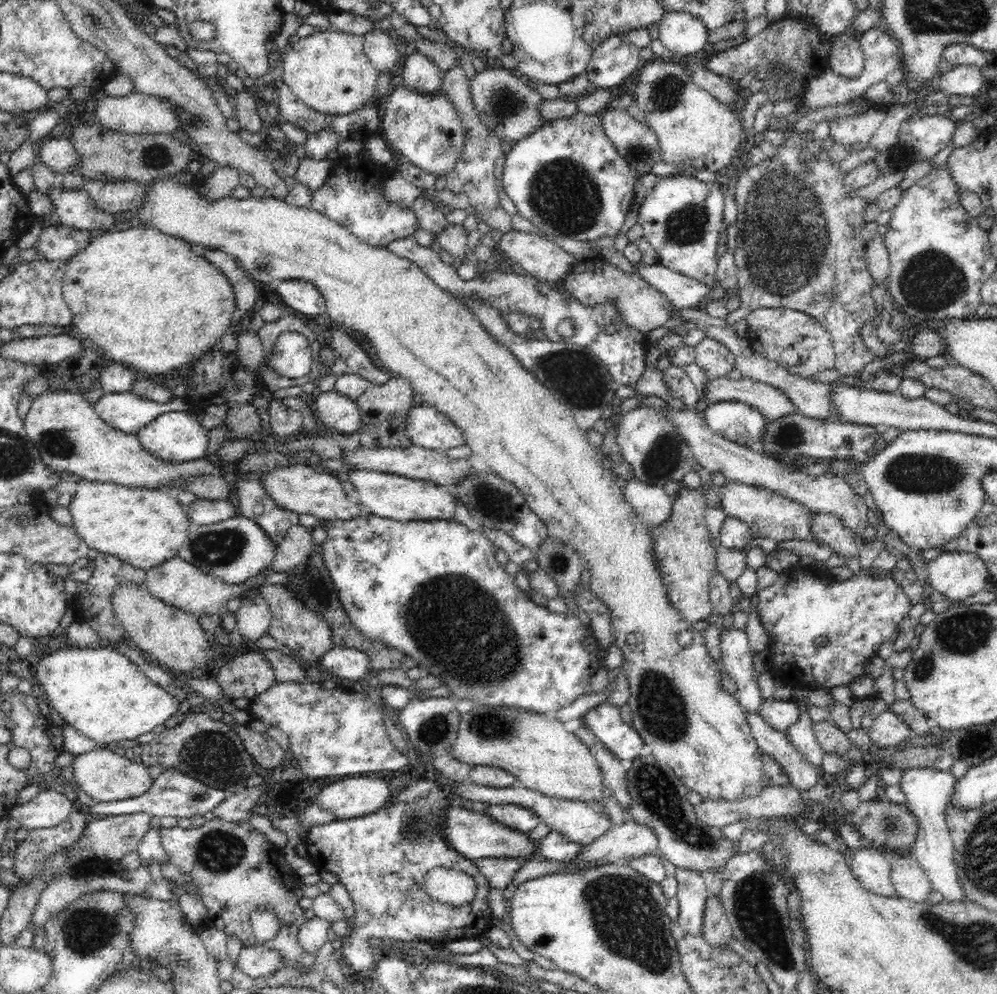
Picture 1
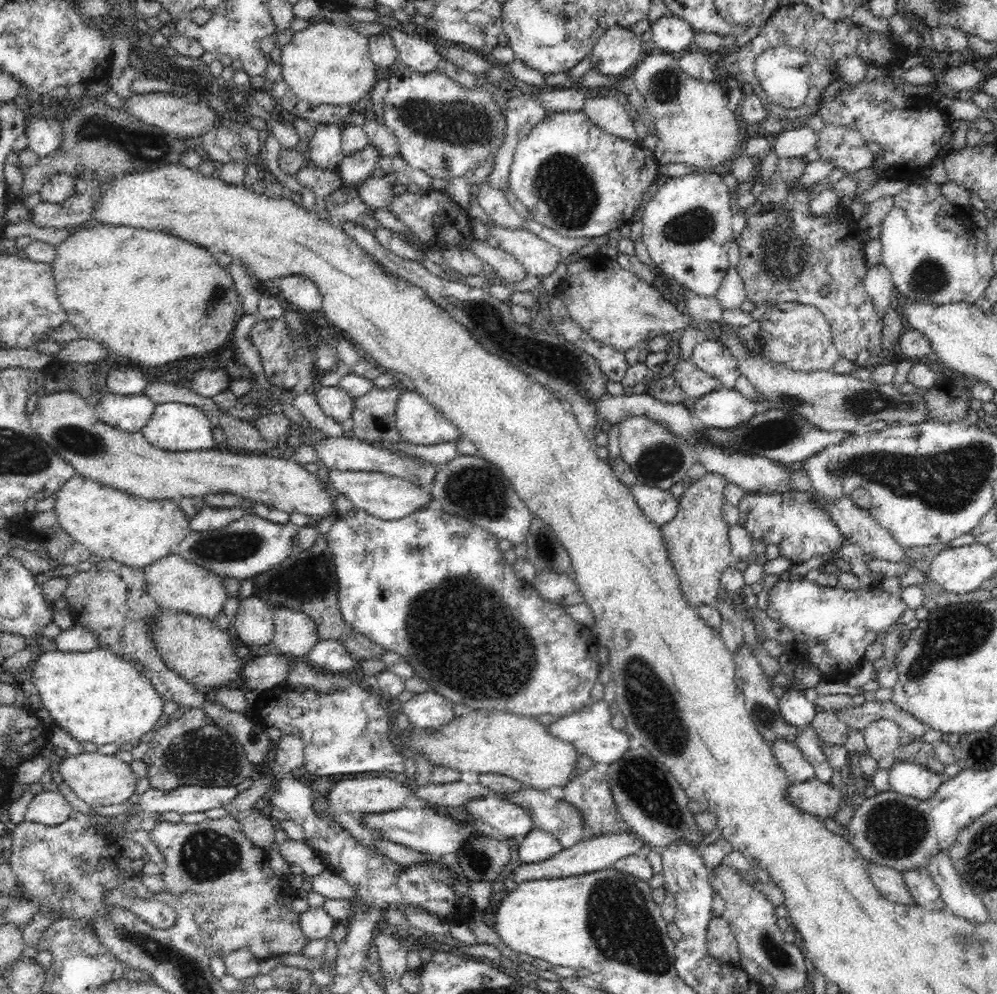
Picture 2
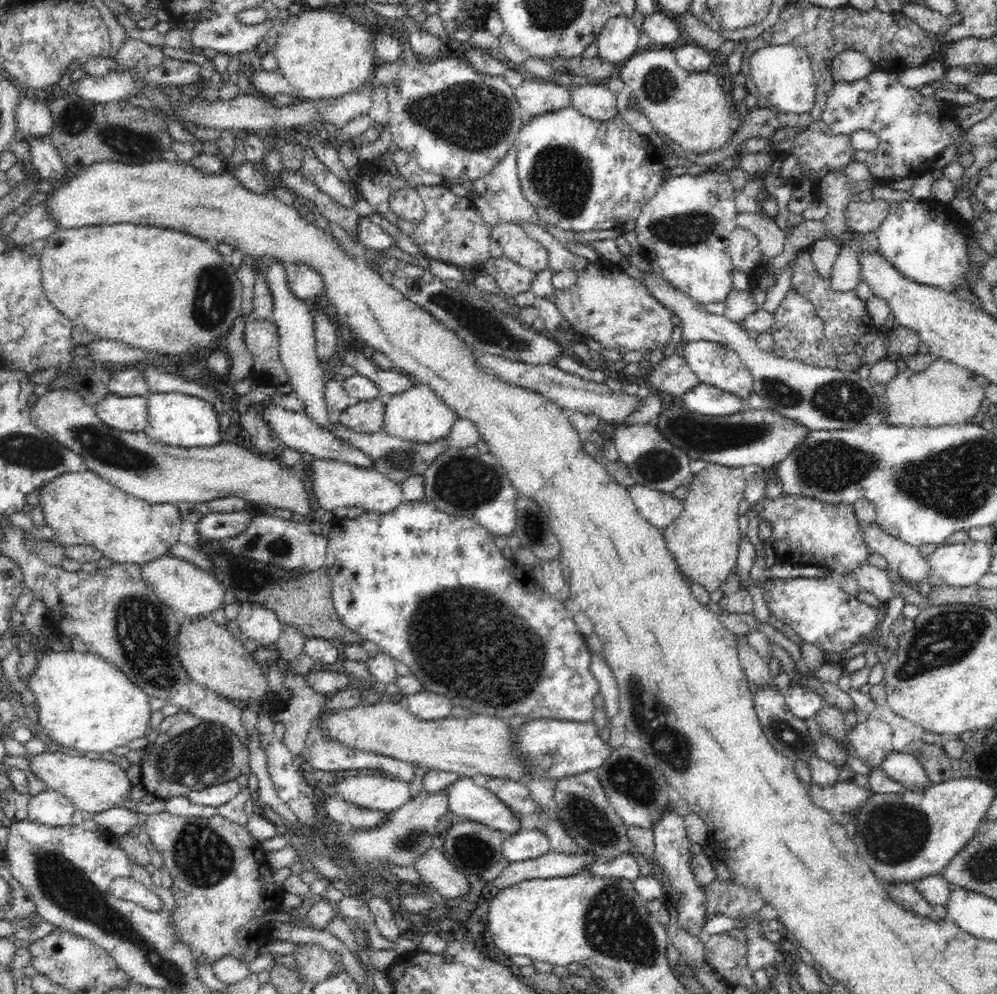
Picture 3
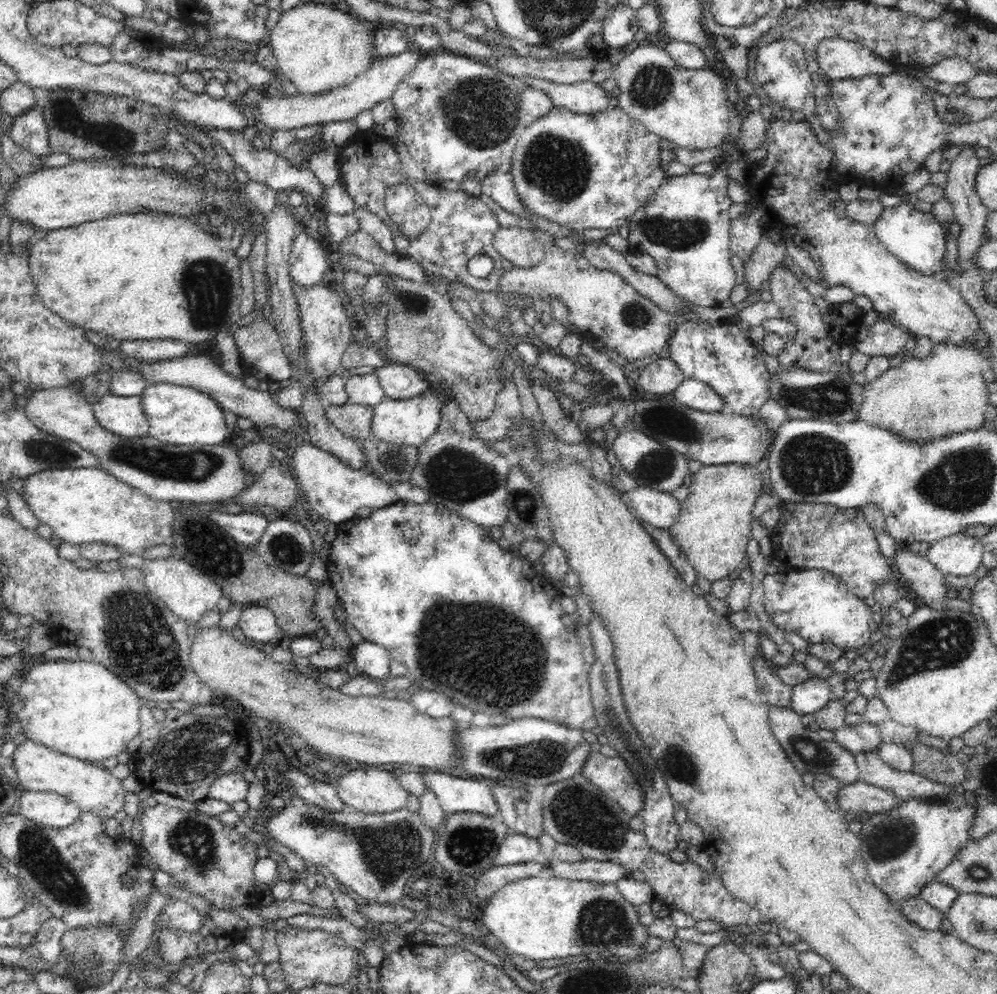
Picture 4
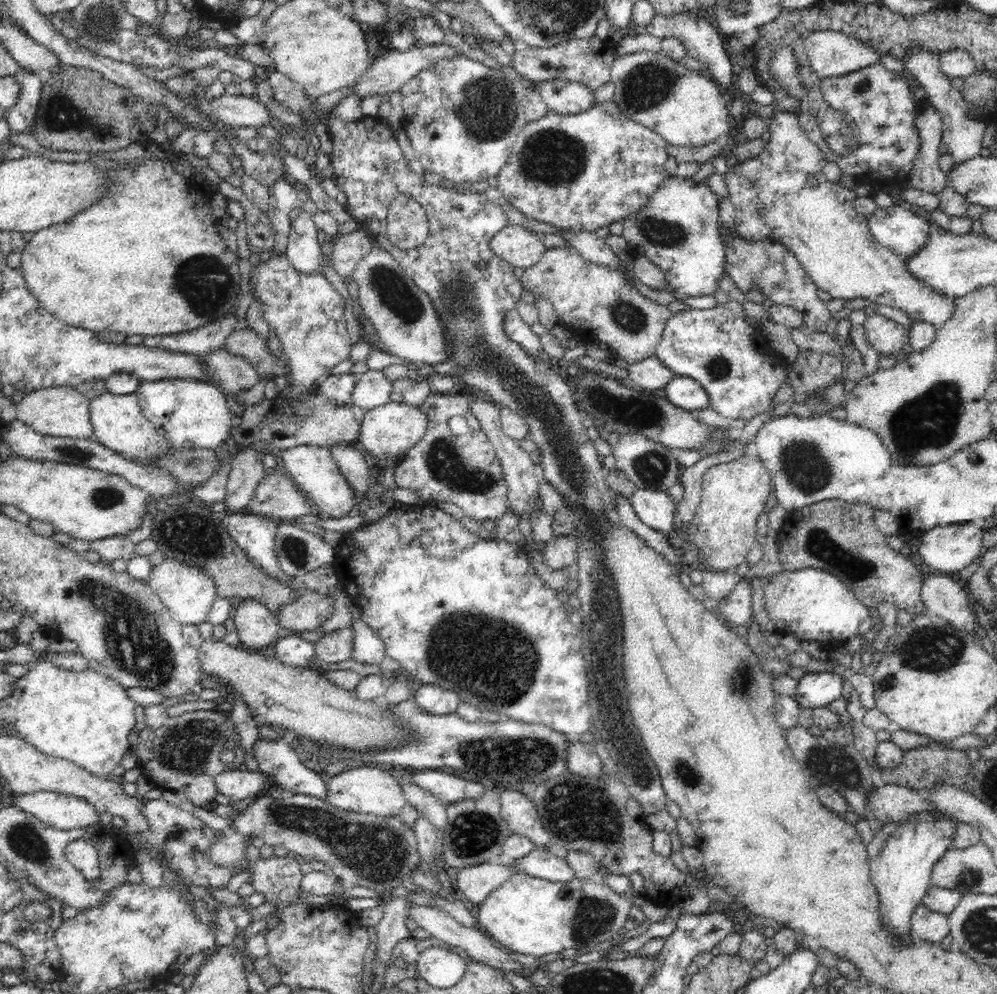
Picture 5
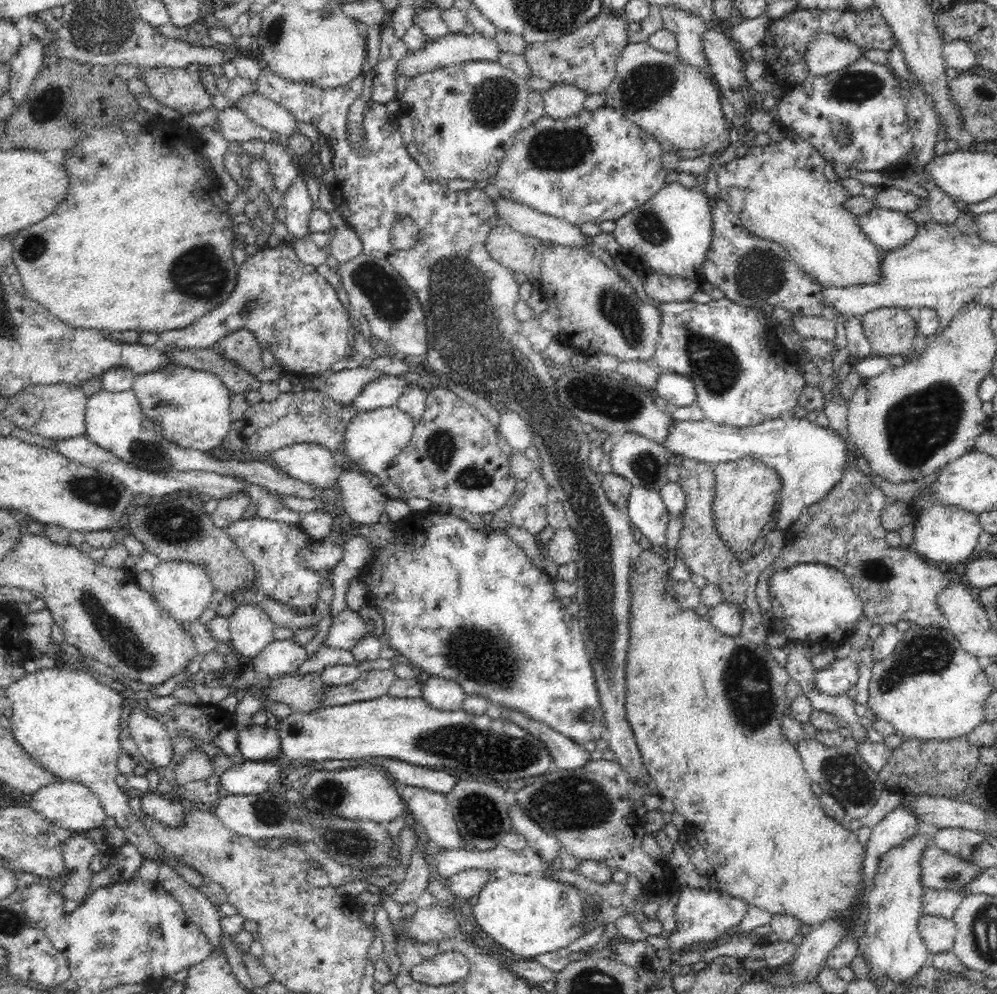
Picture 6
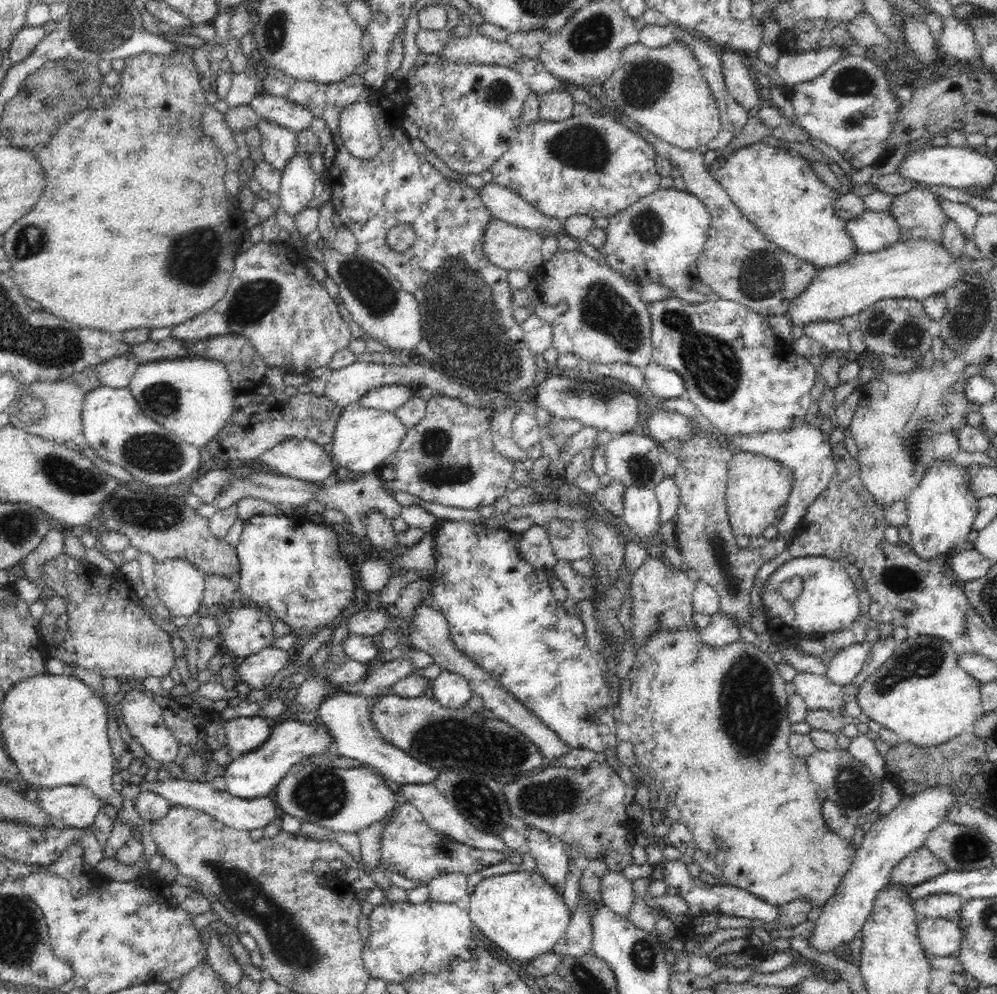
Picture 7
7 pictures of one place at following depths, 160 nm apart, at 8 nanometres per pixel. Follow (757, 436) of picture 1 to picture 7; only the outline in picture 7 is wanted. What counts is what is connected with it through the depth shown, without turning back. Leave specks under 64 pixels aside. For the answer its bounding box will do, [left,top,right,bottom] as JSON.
[644,361,686,399]

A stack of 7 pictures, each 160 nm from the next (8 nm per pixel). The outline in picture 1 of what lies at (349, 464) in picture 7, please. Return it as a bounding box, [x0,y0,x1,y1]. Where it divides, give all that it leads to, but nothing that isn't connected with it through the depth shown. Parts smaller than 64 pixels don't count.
[406,402,465,452]

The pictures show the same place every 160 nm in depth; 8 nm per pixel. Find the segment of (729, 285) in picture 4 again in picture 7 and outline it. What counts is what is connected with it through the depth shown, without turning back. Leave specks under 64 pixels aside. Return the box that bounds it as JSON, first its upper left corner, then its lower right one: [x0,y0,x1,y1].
[599,188,711,302]

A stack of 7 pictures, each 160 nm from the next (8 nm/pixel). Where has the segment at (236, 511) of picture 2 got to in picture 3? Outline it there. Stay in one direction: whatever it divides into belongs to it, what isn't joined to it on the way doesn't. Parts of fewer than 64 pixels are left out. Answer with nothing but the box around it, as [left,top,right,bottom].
[195,512,252,540]

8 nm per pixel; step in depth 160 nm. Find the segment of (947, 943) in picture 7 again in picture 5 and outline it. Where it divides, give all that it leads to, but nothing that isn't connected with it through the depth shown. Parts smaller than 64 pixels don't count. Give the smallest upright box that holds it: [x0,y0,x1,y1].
[910,904,950,943]

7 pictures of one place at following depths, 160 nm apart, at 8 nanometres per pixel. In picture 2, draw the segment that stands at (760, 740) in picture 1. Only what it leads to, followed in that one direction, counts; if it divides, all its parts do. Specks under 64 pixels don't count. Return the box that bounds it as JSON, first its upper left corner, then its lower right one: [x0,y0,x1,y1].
[770,738,815,783]

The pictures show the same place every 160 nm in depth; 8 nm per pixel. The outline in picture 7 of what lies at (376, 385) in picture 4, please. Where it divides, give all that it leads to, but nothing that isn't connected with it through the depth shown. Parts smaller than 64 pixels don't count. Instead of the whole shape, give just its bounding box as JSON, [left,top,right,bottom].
[358,385,413,412]

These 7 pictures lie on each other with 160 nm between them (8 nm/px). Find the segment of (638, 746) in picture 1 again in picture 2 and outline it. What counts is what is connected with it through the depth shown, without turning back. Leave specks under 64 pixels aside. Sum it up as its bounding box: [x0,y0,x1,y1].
[547,700,630,764]

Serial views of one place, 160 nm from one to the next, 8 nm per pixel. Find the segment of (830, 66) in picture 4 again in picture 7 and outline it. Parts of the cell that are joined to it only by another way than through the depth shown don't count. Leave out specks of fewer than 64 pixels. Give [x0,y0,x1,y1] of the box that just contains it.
[775,45,847,89]

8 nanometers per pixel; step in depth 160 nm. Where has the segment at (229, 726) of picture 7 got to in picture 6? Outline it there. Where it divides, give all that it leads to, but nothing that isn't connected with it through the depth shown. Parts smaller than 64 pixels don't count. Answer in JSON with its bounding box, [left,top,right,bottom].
[238,722,280,761]

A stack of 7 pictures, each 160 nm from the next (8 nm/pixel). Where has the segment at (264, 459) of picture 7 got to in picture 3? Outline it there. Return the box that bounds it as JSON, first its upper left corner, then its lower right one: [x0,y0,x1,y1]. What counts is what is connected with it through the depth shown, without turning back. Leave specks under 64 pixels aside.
[310,457,405,513]

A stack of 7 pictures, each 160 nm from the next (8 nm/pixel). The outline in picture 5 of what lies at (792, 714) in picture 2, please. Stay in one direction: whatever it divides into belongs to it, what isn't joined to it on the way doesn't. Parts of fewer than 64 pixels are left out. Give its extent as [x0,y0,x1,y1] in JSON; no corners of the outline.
[796,671,844,708]

